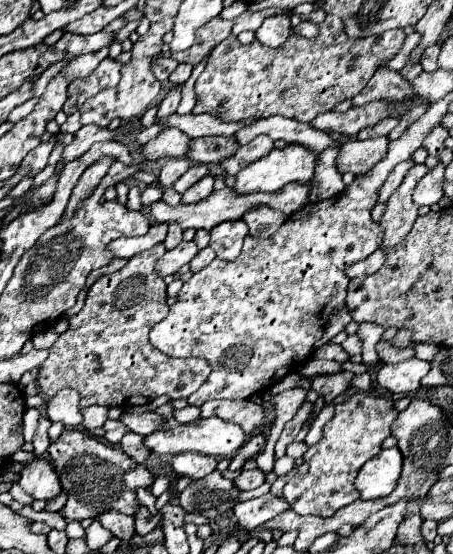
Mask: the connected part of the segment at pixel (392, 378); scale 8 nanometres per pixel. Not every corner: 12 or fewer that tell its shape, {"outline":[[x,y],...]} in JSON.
{"outline":[[417,357],[385,363],[377,381],[391,393],[415,393],[429,373]]}

